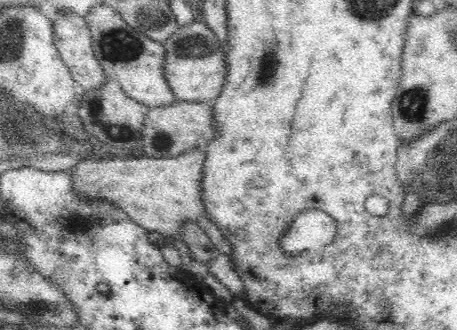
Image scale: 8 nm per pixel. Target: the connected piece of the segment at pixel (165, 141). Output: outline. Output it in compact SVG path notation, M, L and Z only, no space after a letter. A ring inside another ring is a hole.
M177 100L170 105L150 108L148 118L142 127L139 153L153 158L176 157L192 149L203 149L216 137L216 121L213 104Z

